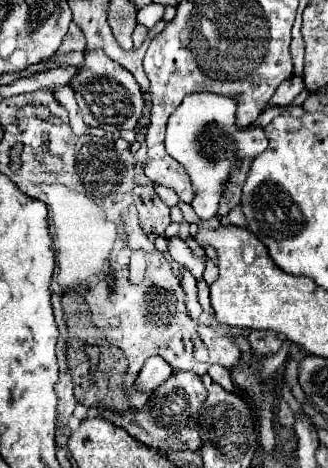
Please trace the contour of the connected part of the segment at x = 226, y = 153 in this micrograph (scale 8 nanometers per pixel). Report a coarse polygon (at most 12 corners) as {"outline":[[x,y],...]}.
{"outline":[[189,94],[167,122],[167,152],[193,182],[193,210],[217,216],[235,158],[267,148],[235,126],[235,100]]}

